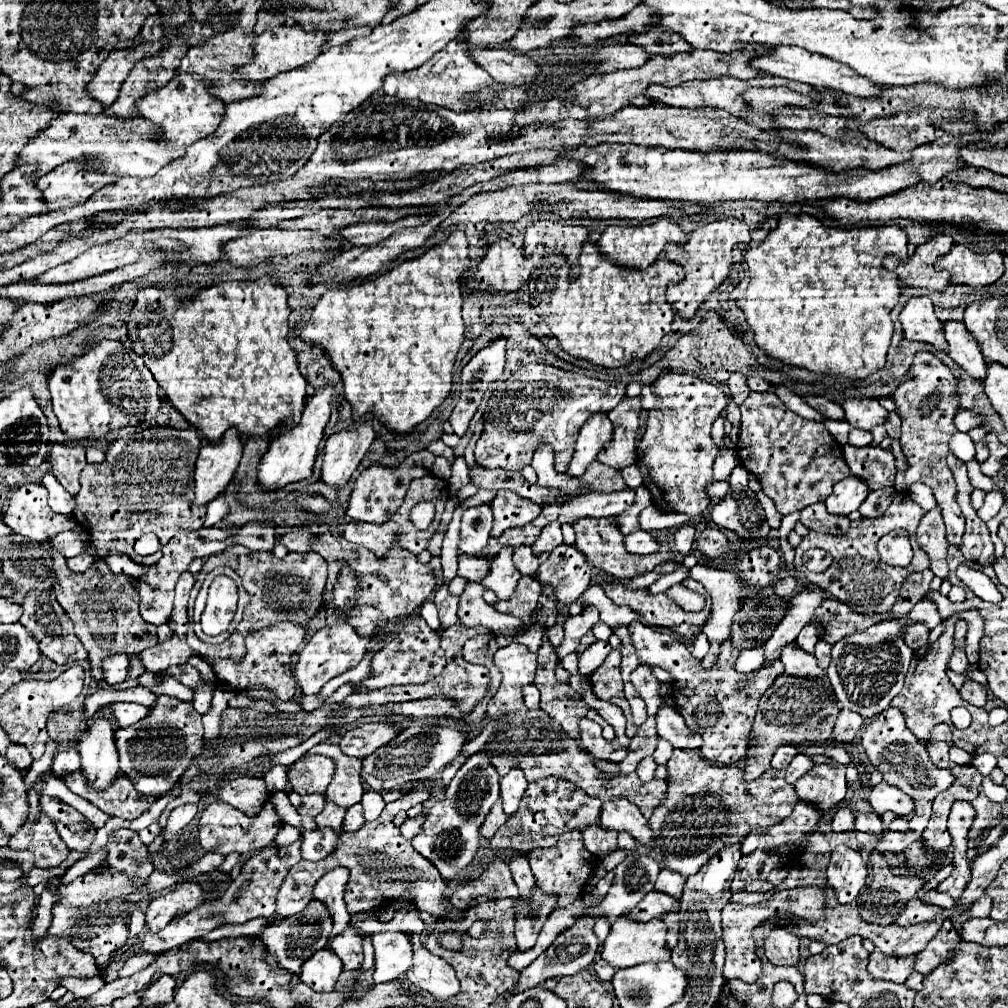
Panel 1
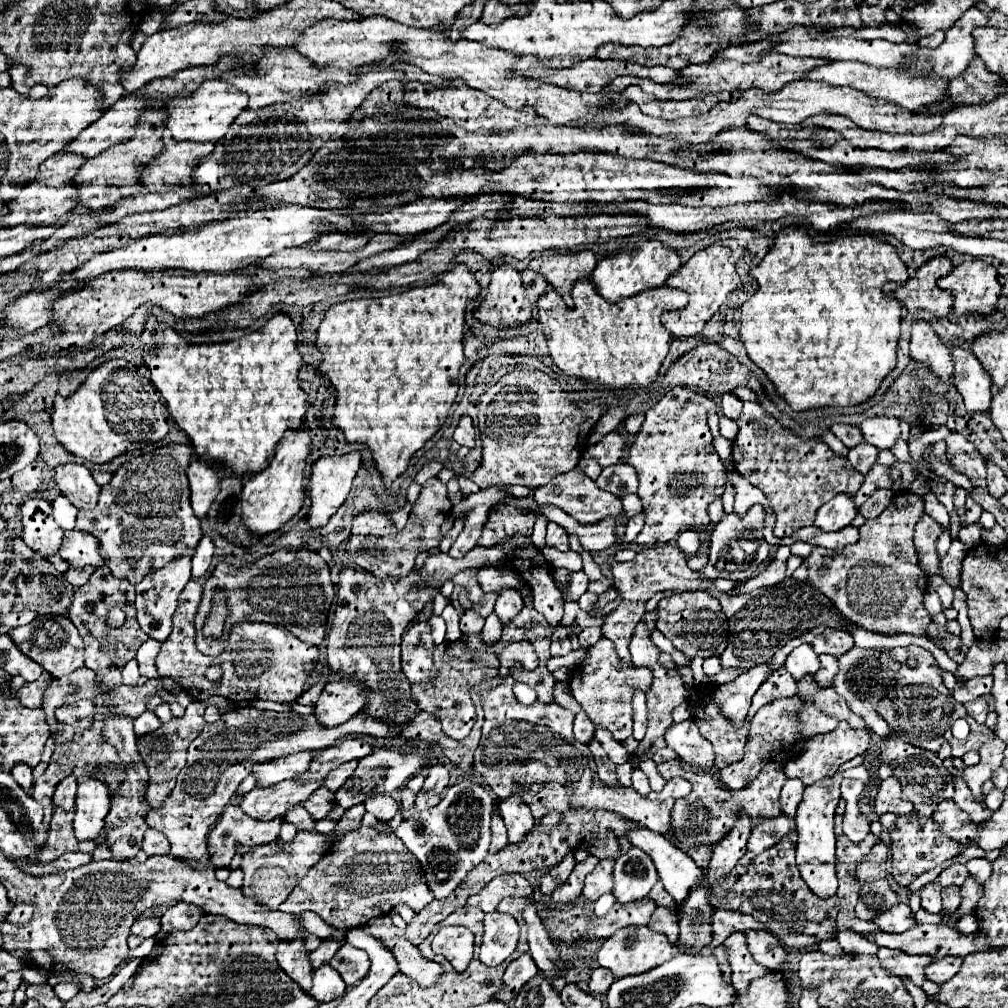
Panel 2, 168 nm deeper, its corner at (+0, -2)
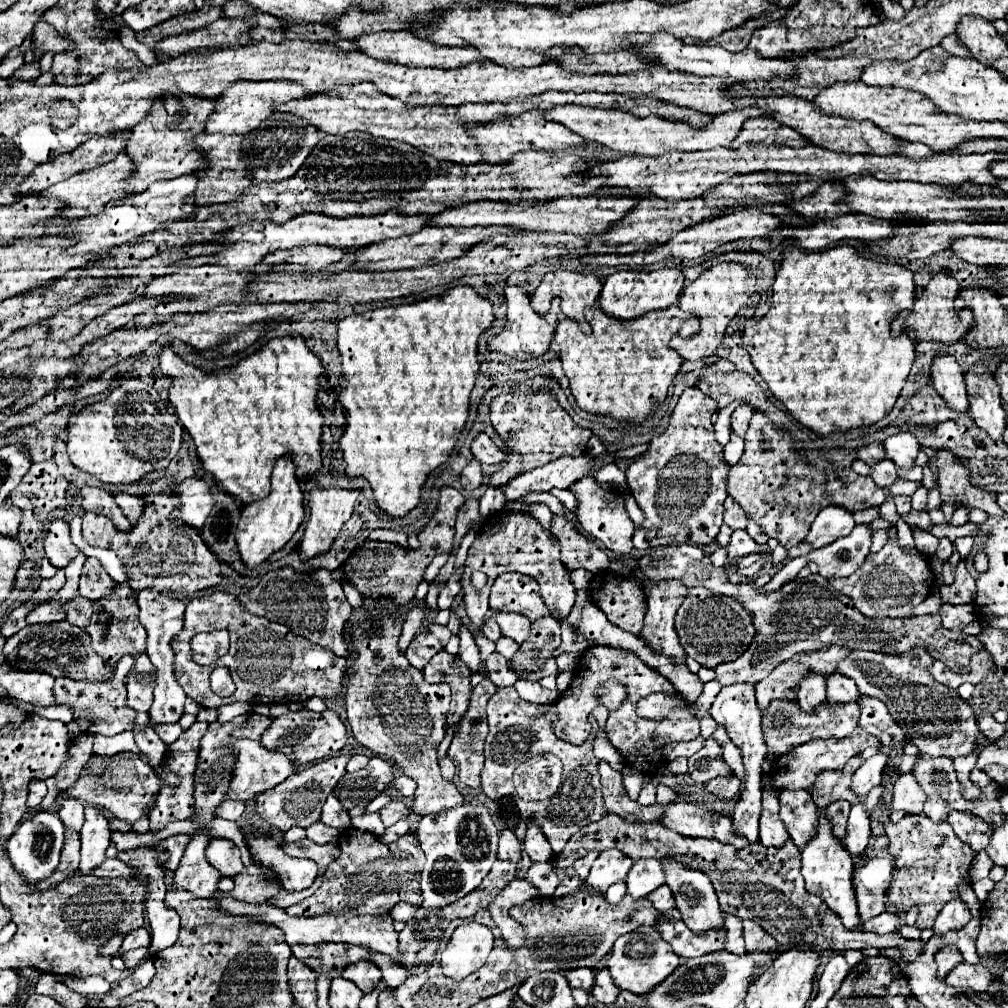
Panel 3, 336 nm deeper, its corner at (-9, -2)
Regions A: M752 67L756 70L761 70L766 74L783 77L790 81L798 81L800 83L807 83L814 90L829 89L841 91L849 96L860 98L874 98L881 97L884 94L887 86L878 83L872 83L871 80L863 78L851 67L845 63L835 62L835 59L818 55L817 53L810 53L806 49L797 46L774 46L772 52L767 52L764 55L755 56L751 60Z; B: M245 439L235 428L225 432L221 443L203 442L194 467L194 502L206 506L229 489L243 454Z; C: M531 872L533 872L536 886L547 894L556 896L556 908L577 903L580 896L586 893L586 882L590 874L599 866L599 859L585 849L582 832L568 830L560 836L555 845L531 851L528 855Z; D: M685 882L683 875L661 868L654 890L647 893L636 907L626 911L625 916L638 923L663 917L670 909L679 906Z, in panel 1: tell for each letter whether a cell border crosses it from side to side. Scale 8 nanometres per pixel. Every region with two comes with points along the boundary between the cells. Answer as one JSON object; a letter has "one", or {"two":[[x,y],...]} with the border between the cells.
{"A":"one","B":"one","C":"one","D":{"two":[[653,890],[669,894],[679,900]]}}

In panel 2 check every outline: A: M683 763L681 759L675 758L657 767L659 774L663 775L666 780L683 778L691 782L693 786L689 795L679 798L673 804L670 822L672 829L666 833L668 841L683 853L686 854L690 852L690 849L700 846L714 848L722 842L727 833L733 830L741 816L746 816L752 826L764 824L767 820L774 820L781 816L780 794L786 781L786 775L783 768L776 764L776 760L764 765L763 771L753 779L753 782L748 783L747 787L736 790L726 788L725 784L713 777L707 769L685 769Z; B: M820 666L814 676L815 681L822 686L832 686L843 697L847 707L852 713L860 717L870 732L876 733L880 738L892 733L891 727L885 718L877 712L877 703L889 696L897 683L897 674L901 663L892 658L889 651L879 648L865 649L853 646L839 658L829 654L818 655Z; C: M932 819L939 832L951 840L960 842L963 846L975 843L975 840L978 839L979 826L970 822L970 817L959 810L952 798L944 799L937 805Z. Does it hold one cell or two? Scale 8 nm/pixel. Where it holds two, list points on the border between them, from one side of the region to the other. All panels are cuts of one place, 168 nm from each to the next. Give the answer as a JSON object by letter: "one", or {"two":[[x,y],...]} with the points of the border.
{"A":"one","B":{"two":[[838,658],[837,668],[831,682],[832,685]]},"C":"one"}

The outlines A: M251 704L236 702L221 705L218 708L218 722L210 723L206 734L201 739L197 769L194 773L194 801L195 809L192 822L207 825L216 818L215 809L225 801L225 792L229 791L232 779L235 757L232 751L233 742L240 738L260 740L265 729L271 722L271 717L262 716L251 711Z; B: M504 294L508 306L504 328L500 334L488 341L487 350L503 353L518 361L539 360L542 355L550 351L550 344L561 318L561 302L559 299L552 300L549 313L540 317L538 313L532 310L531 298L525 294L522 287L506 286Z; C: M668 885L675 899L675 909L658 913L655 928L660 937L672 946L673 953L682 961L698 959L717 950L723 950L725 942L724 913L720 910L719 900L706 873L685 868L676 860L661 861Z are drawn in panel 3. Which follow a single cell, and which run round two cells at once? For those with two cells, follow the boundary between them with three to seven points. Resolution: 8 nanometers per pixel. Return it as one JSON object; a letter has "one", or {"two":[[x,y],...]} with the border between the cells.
{"A":{"two":[[250,710],[237,714],[226,722],[218,722]]},"B":"one","C":{"two":[[675,909],[681,920],[694,935],[702,935],[708,931],[723,928]]}}

